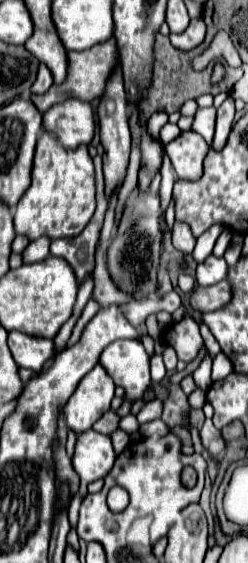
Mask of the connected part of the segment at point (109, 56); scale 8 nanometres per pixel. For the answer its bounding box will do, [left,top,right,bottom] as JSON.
[28,38,116,112]

